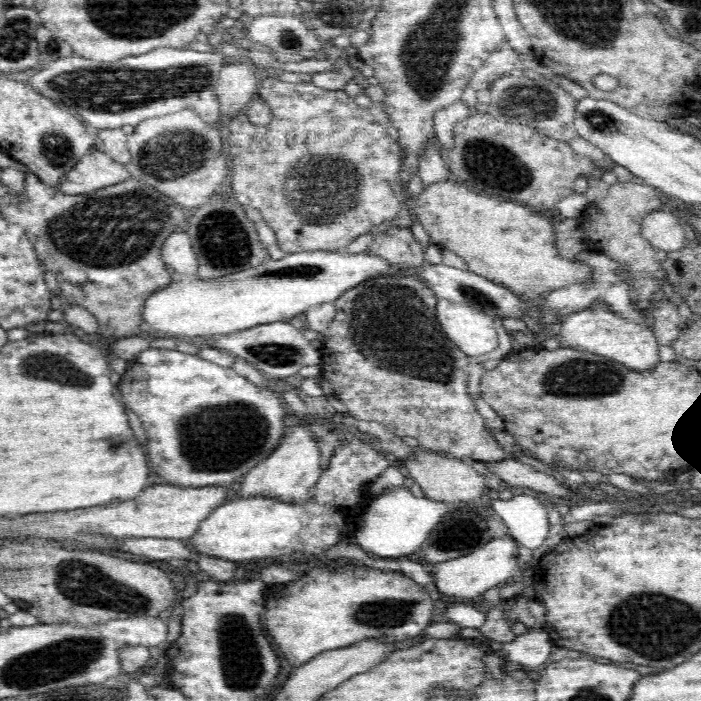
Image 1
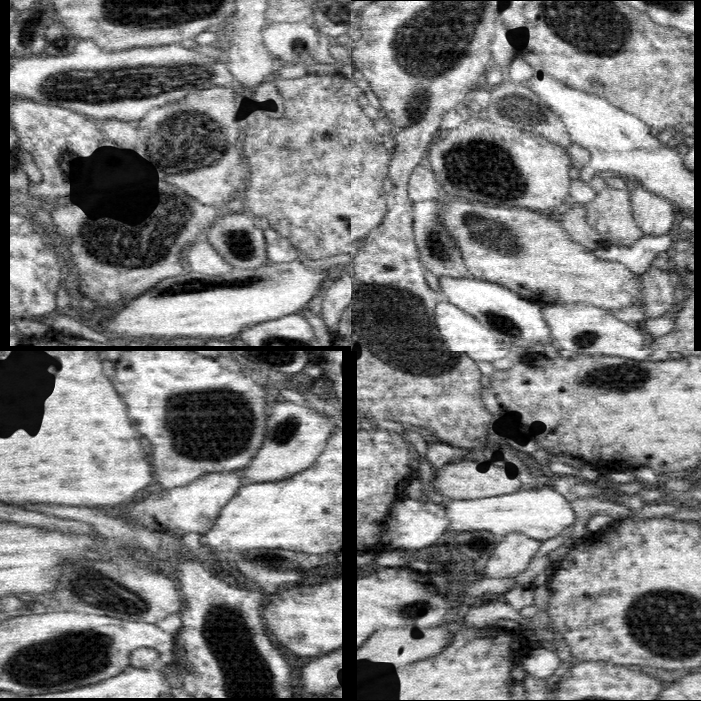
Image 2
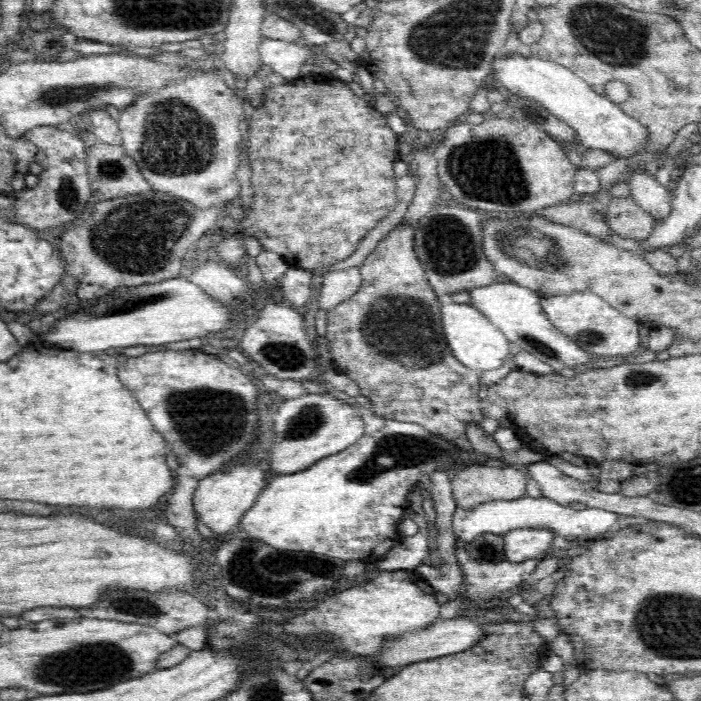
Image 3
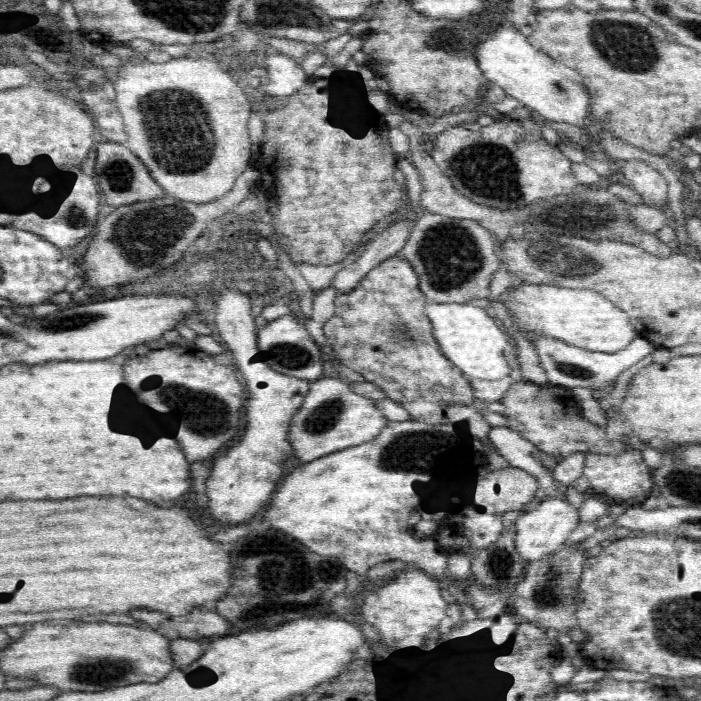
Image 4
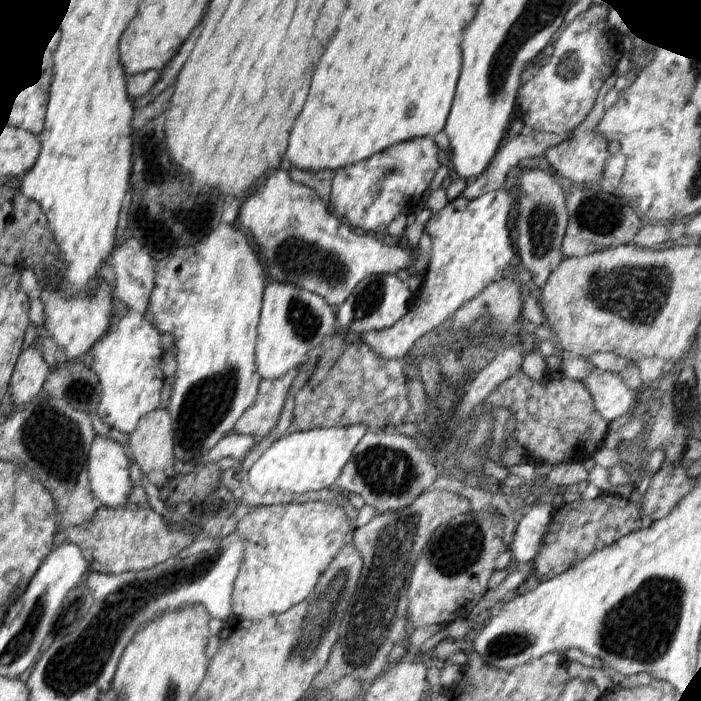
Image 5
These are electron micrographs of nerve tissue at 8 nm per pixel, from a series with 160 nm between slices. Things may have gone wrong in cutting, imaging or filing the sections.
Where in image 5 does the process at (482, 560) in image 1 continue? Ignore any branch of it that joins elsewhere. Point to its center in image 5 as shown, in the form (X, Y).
(110, 483)

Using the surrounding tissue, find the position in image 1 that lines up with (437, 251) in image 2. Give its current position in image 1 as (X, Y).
(445, 250)

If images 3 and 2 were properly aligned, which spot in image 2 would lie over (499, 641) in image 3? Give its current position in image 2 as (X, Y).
(505, 640)

